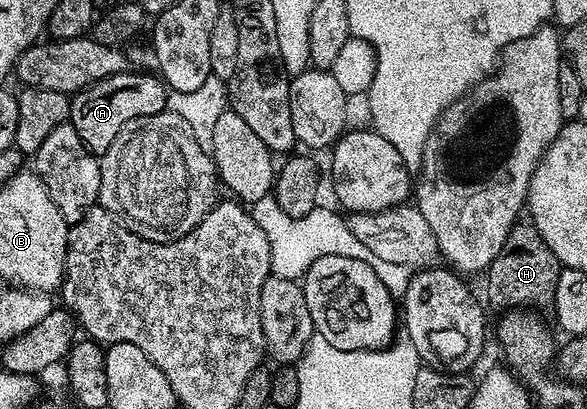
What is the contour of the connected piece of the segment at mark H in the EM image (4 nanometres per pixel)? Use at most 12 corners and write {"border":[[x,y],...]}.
{"border":[[520,220],[488,266],[497,311],[547,311],[561,272]]}

